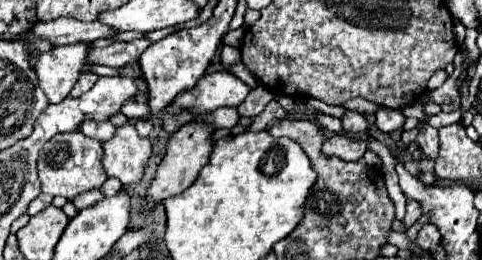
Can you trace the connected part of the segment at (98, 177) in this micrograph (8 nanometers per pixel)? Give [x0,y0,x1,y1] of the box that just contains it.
[37,131,107,201]

